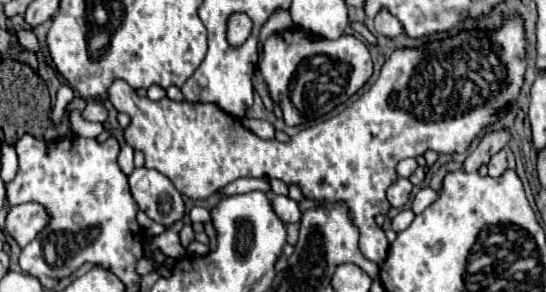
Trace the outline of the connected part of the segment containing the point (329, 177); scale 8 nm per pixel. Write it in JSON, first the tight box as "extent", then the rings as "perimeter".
{"extent":[108,17,526,265],"perimeter":[[[520,17],[504,23],[496,33],[480,31],[480,35],[476,35],[466,31],[442,41],[434,41],[422,49],[396,49],[384,63],[380,77],[368,93],[346,107],[340,115],[300,131],[290,139],[290,143],[280,143],[276,139],[264,141],[256,137],[250,129],[244,129],[240,119],[222,113],[222,109],[218,109],[216,105],[188,101],[176,103],[168,97],[160,101],[148,101],[146,97],[134,95],[134,89],[122,79],[112,81],[108,99],[118,111],[124,111],[132,117],[132,123],[128,125],[128,129],[124,129],[126,143],[134,149],[140,149],[146,157],[146,167],[166,175],[182,195],[190,199],[206,199],[238,177],[268,175],[284,181],[286,185],[298,183],[304,195],[312,197],[314,201],[344,201],[346,205],[350,205],[350,215],[360,229],[362,255],[376,265],[382,265],[388,253],[388,239],[376,225],[374,217],[378,213],[384,215],[390,209],[390,203],[386,201],[386,189],[398,179],[396,163],[404,157],[418,157],[426,149],[432,149],[436,153],[464,153],[472,139],[482,131],[482,127],[496,121],[498,109],[506,107],[510,101],[516,101],[524,81],[524,71],[526,45]]]}

